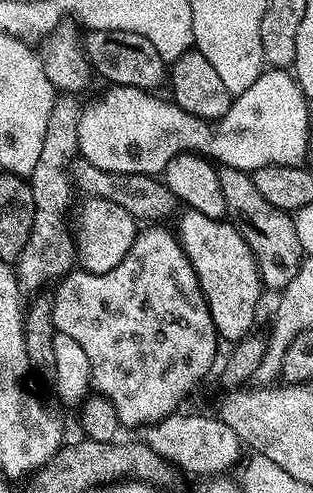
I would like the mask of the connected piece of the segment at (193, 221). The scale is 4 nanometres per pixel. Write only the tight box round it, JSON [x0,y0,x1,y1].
[176,209,264,343]

